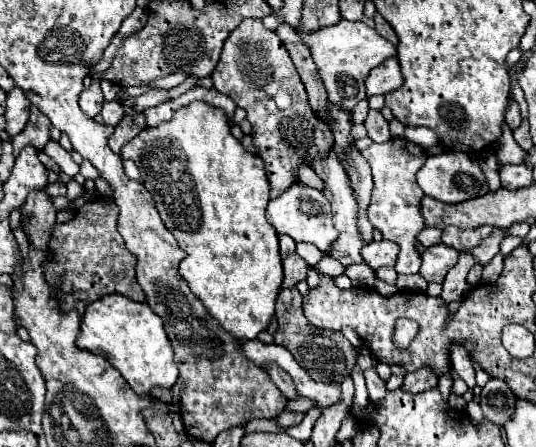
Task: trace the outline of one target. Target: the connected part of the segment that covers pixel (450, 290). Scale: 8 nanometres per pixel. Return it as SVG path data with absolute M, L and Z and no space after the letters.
M462 253L458 263L448 271L448 275L442 283L442 293L440 293L440 299L446 305L452 303L452 301L462 301L464 293L470 291L470 285L466 283L466 275L474 265L476 263L470 259L470 253Z

